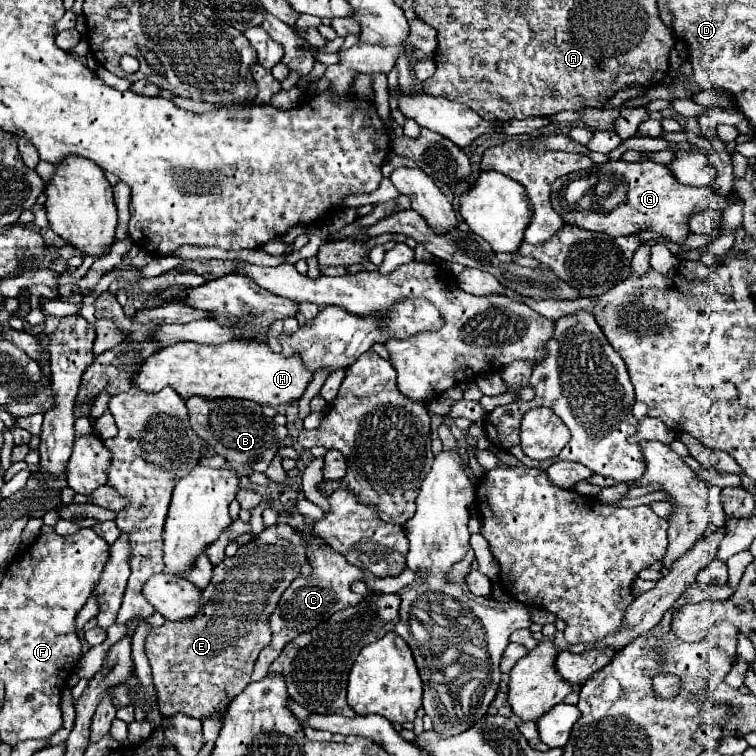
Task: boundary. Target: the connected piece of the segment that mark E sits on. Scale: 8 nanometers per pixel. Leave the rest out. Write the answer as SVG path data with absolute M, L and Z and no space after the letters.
M279 513L279 519L273 527L265 527L263 533L241 545L235 557L225 557L223 563L215 565L209 585L201 589L201 605L195 617L187 617L187 621L165 621L147 635L145 653L153 671L153 687L157 691L157 703L163 717L173 717L177 713L195 717L199 721L213 715L223 717L231 699L239 695L251 681L255 661L261 649L271 641L269 615L275 611L283 591L295 577L299 577L301 567L309 563L307 539L301 531L289 525L289 519L289 513Z

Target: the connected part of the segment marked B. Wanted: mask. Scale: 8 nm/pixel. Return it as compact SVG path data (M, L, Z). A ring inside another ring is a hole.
M191 397L185 401L193 431L219 455L223 455L239 475L265 471L279 447L277 423L261 413L261 405L245 399L205 399Z

